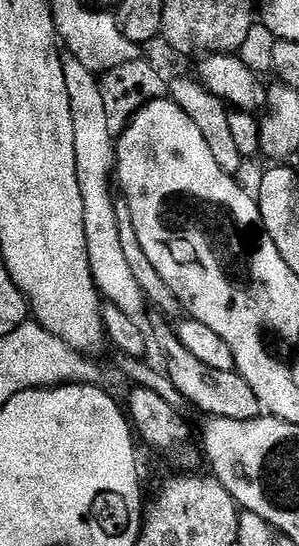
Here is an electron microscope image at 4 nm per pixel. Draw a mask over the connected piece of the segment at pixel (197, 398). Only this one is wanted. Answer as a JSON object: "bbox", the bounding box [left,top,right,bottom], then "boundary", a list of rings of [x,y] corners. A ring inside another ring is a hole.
{"bbox":[155,323,263,421],"boundary":[[[162,323],[155,324],[156,338],[164,349],[164,355],[168,359],[167,375],[180,389],[180,394],[187,397],[193,408],[206,417],[223,417],[233,421],[247,421],[259,416],[263,412],[262,404],[258,402],[256,391],[248,387],[248,383],[237,371],[225,373],[208,367],[208,363],[200,363],[184,343],[180,343],[177,332]]]}

